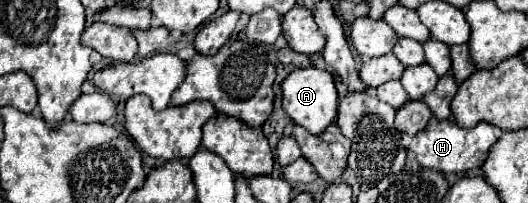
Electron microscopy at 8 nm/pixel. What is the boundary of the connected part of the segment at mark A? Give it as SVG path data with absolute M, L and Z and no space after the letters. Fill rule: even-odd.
M312 65L304 69L294 69L284 77L280 89L282 89L282 109L290 115L294 123L302 125L306 131L318 135L320 131L324 131L324 127L328 127L334 121L338 109L338 95L332 73L316 69Z

